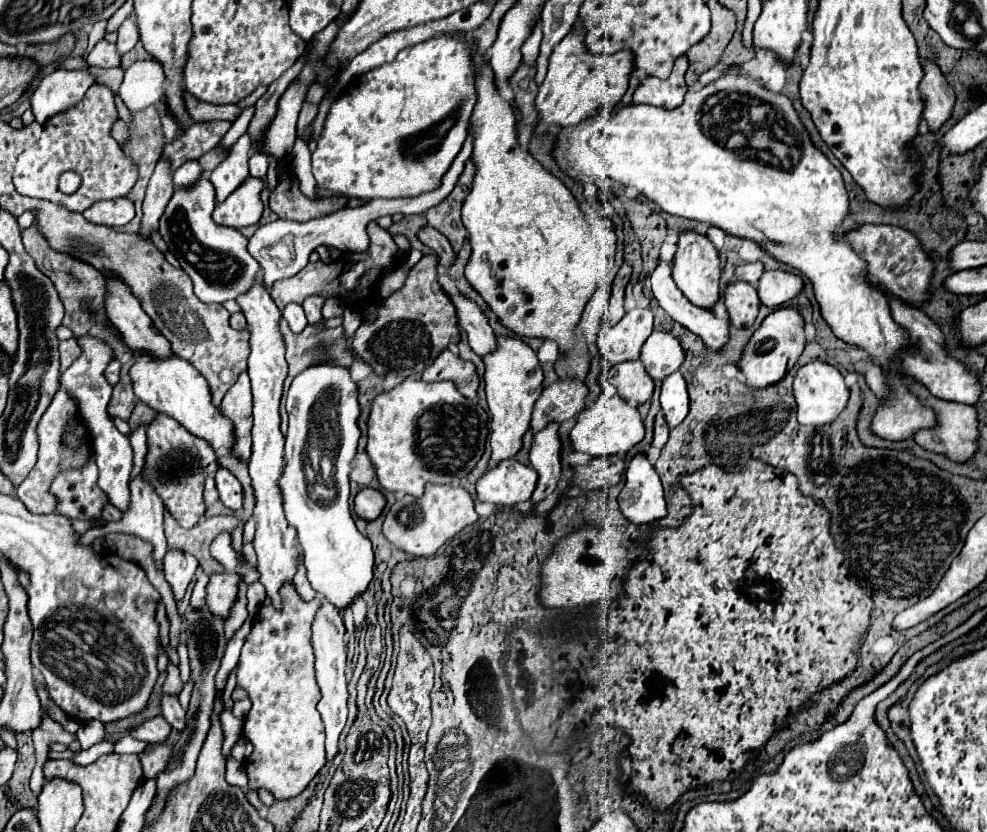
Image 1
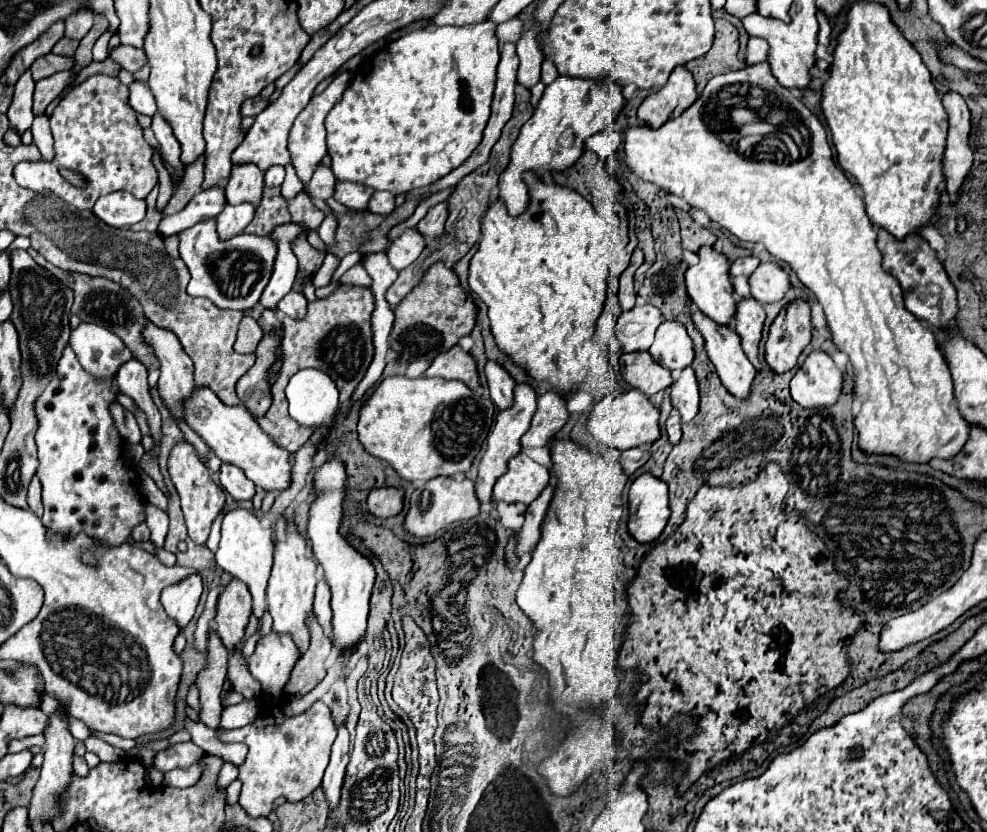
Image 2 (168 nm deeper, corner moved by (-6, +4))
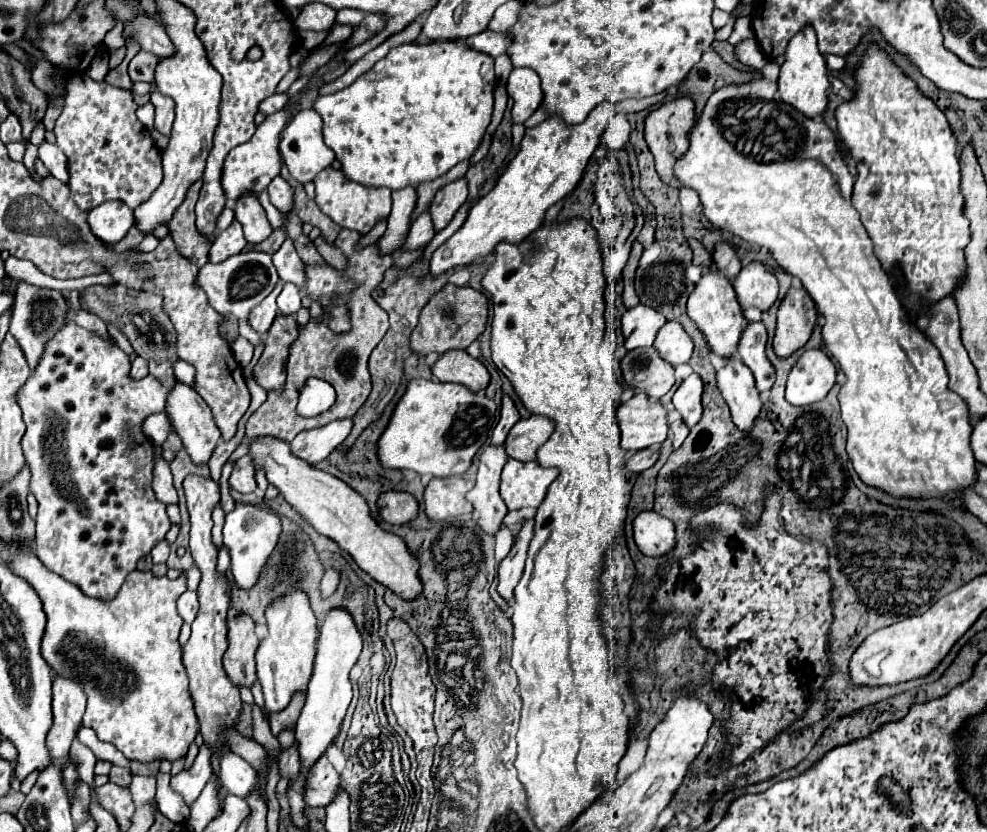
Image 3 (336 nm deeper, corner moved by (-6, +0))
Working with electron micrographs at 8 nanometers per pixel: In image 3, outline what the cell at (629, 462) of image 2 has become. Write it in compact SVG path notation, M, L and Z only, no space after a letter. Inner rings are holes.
M657 445L655 447L647 447L647 449L641 449L641 451L633 453L633 455L629 455L627 469L633 471L633 473L641 473L641 471L653 467L657 459L659 459L659 447Z

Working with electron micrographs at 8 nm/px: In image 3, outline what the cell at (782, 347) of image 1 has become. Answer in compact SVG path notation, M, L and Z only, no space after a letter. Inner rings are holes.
M789 289L777 311L777 331L773 349L779 357L789 357L801 349L817 323L817 309L805 289Z

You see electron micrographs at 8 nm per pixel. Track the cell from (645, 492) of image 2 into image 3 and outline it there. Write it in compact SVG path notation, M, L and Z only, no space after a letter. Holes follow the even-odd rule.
M643 511L633 521L635 543L647 557L663 557L675 547L675 525L655 511Z

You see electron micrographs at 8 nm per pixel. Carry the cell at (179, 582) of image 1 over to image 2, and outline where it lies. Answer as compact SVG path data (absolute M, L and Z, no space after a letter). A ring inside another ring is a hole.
M195 573L193 577L185 577L185 581L179 581L177 585L169 585L161 593L161 603L167 615L177 621L179 629L185 629L187 623L191 621L201 593L203 593L203 581L199 573Z

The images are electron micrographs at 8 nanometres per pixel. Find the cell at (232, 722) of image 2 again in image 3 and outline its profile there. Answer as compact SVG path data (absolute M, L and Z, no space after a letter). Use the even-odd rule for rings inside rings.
M203 745L199 749L199 755L197 755L193 767L189 771L181 771L179 775L171 777L171 787L177 793L183 795L183 799L185 799L185 803L189 807L197 801L197 797L201 795L203 787L207 785L207 781L209 781L209 777L213 773L209 759L211 759L211 751L205 749L205 745Z

